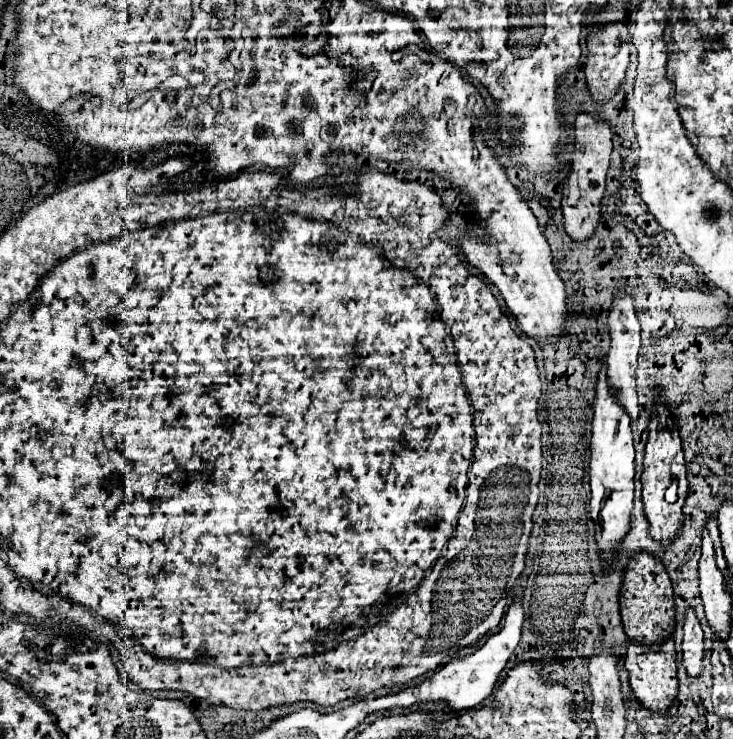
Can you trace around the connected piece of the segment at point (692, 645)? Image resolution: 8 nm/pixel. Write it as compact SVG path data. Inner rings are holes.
M688 609L684 623L684 667L690 677L698 677L702 673L702 657L704 657L704 633L692 609Z

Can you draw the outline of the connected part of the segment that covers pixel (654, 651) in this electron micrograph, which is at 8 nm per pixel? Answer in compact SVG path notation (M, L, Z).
M668 639L666 645L658 647L646 647L646 645L638 645L638 643L630 643L628 645L628 655L624 659L624 667L628 669L630 675L630 687L638 699L638 703L642 707L646 707L652 715L664 715L676 695L678 695L678 677L676 677L676 649L674 649L674 641Z

